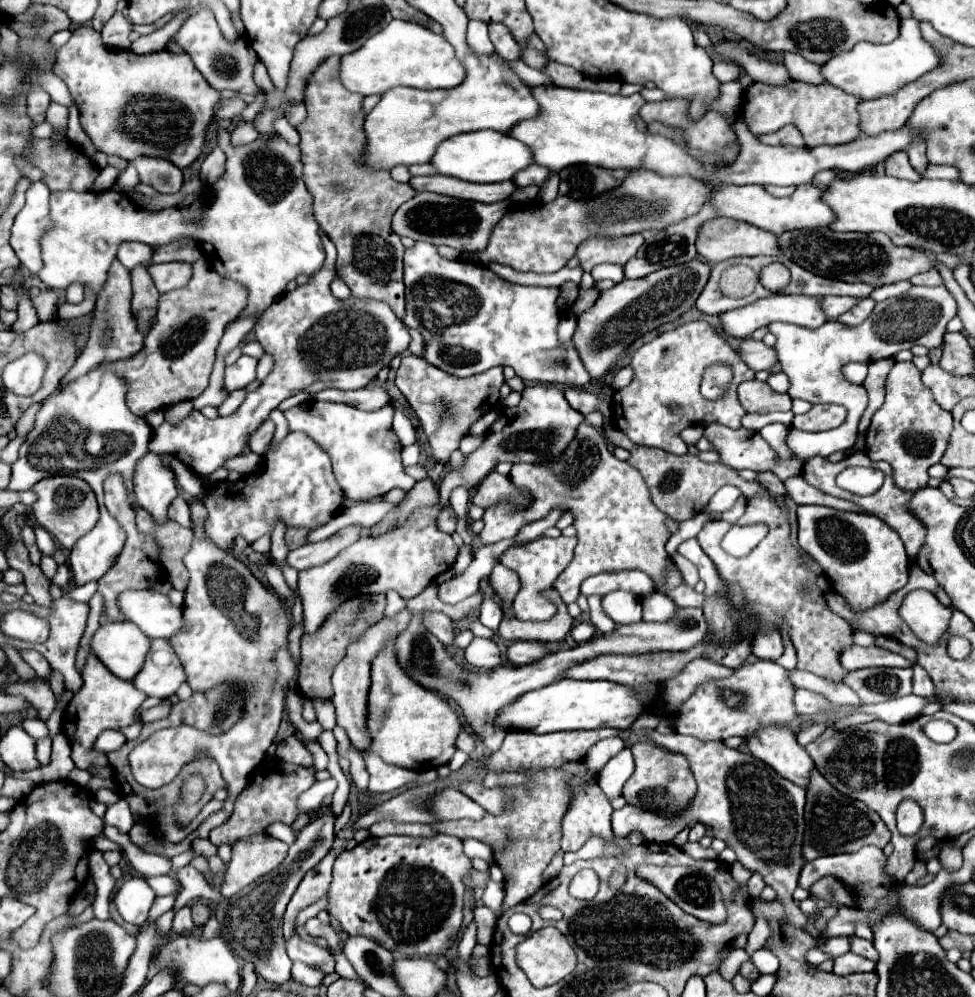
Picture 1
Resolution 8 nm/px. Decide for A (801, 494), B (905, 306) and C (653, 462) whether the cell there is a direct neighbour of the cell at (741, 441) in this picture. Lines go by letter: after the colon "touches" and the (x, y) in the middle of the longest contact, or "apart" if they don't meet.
A: touches (793, 475)
B: touches (798, 460)
C: touches (728, 465)

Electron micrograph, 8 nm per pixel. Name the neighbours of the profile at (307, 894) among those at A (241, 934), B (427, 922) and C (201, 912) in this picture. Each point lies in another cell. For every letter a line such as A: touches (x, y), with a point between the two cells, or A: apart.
A: touches (295, 890)
B: touches (332, 874)
C: apart

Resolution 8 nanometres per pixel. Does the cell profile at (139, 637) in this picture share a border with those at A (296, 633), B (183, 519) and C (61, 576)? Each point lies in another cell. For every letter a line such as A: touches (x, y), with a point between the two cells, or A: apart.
A: apart
B: apart
C: apart

